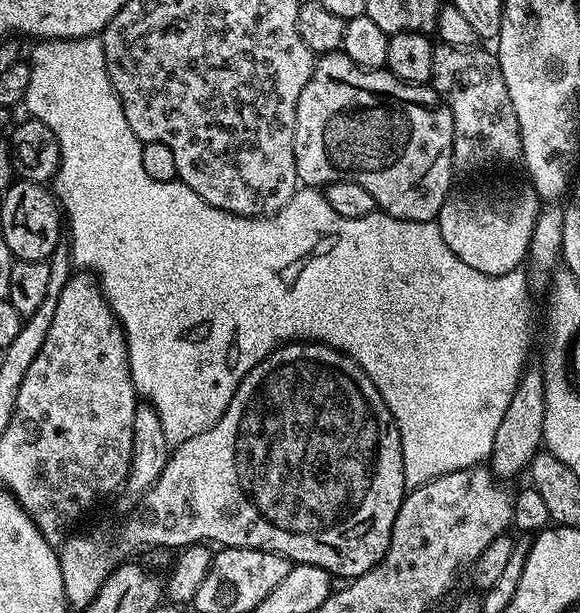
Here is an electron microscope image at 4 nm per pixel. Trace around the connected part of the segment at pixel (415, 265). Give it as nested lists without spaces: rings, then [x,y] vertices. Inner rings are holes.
[[[81,34],[76,38],[45,38],[40,41],[41,44],[33,52],[33,60],[29,64],[29,85],[25,91],[25,98],[23,101],[24,107],[27,106],[28,115],[39,116],[45,120],[49,129],[57,136],[57,145],[59,146],[59,154],[61,159],[58,160],[55,169],[55,175],[52,187],[55,189],[56,199],[59,201],[60,207],[63,209],[64,219],[67,221],[67,228],[69,224],[69,231],[67,236],[72,243],[72,263],[79,266],[85,263],[89,269],[95,273],[96,279],[99,281],[99,287],[105,294],[105,299],[108,300],[113,312],[116,313],[118,320],[121,321],[121,329],[125,332],[125,345],[129,351],[129,369],[133,375],[133,387],[137,389],[142,397],[147,398],[148,402],[153,405],[157,411],[158,418],[162,422],[162,430],[165,432],[166,437],[172,438],[174,441],[180,442],[190,435],[194,430],[200,429],[202,426],[208,425],[210,422],[222,416],[225,412],[225,407],[231,402],[231,398],[235,394],[235,390],[239,386],[239,382],[245,377],[245,372],[262,354],[270,351],[276,342],[284,341],[286,338],[301,338],[306,332],[306,337],[316,338],[321,342],[328,342],[355,357],[355,359],[362,364],[367,370],[369,377],[377,383],[377,388],[383,394],[383,398],[387,402],[389,412],[393,415],[394,421],[397,425],[397,433],[401,436],[401,461],[405,467],[405,475],[410,481],[425,481],[434,474],[451,470],[455,467],[460,467],[478,460],[479,456],[485,457],[492,453],[493,439],[495,438],[495,430],[499,430],[499,422],[503,418],[503,410],[507,410],[507,402],[511,398],[511,394],[515,390],[517,381],[520,380],[523,371],[523,365],[526,363],[525,351],[529,348],[529,312],[525,309],[525,284],[527,285],[527,276],[524,271],[517,270],[511,276],[505,276],[504,279],[490,280],[489,277],[477,276],[470,272],[463,272],[463,265],[460,261],[453,257],[453,253],[449,252],[448,248],[441,243],[441,238],[437,234],[436,228],[432,228],[433,222],[430,220],[417,220],[406,219],[403,216],[390,216],[384,210],[374,210],[367,212],[364,215],[358,216],[345,216],[335,210],[335,206],[331,206],[331,202],[325,197],[324,191],[313,188],[305,188],[305,186],[298,187],[297,191],[292,196],[284,201],[285,208],[278,210],[274,216],[236,216],[233,212],[228,212],[225,208],[216,208],[213,204],[208,204],[206,197],[192,188],[190,184],[186,184],[177,178],[170,178],[168,180],[157,180],[144,169],[143,159],[140,158],[142,141],[133,133],[131,126],[125,120],[125,115],[121,109],[121,99],[117,97],[117,91],[113,88],[111,78],[107,74],[107,66],[105,65],[105,47],[101,45],[100,39],[93,34]],[[101,120],[109,120],[101,128]],[[85,152],[101,152],[93,160],[93,165],[85,172]],[[397,384],[399,392],[393,392],[393,386]],[[401,394],[407,394],[407,400],[399,400]]]

